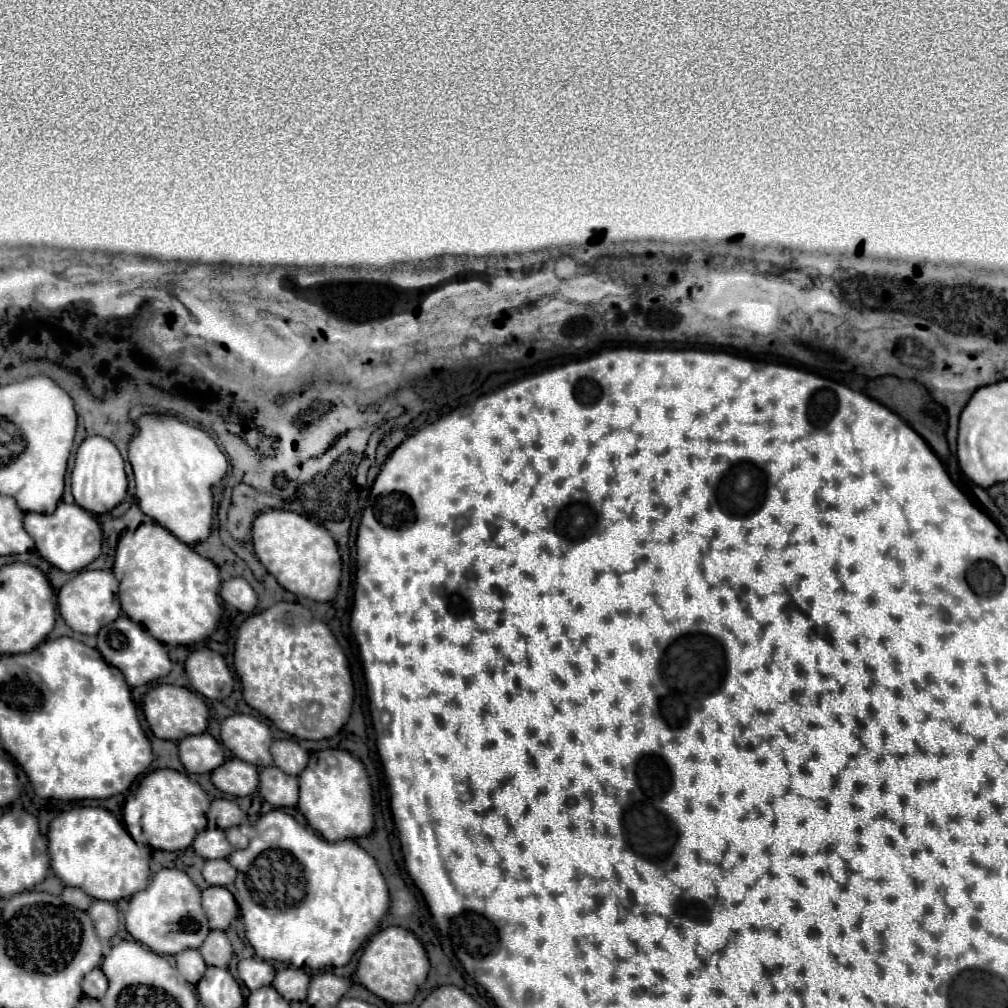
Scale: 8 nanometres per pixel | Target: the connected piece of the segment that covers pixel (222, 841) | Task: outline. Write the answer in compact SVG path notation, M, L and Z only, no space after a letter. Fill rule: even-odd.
M220 828L202 830L196 836L192 848L198 856L202 856L206 860L210 860L210 858L228 858L234 850L234 848L230 848L230 842L228 842L224 830L220 830Z

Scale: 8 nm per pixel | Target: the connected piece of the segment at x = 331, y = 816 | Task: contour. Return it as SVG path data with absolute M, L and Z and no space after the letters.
M322 750L312 754L310 764L298 776L300 802L298 808L308 824L322 834L324 840L336 842L344 838L360 838L370 834L374 826L372 816L372 788L368 774L360 760L344 750Z

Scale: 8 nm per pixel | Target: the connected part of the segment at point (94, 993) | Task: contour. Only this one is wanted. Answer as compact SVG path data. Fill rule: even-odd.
M94 968L90 974L84 976L82 980L82 990L86 996L90 998L96 998L96 1000L102 1000L104 994L106 994L106 988L108 988L108 980L102 972L102 968Z

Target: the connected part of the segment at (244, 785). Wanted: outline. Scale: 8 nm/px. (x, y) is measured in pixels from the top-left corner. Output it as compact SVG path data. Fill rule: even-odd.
M232 758L212 772L212 782L226 794L250 796L258 788L258 772L252 764Z

